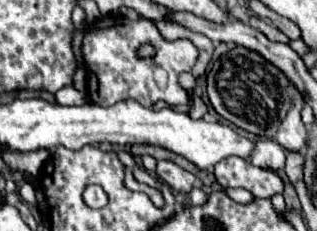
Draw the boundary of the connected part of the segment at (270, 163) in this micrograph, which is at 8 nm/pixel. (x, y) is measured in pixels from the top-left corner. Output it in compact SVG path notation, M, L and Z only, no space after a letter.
M259 138L259 140L255 140L255 148L253 148L249 162L253 166L259 166L259 168L281 170L283 164L285 164L285 150L275 140Z

